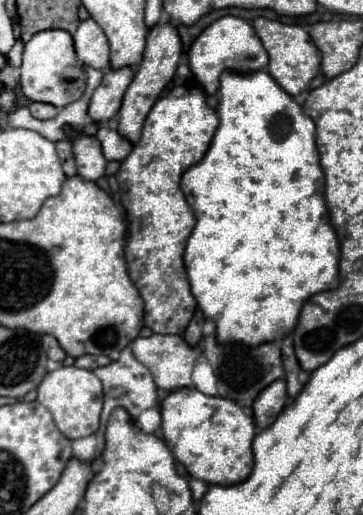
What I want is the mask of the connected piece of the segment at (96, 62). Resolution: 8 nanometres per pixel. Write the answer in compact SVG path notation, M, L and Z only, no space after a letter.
M83 20L73 34L77 58L97 70L109 66L109 42L95 20Z

